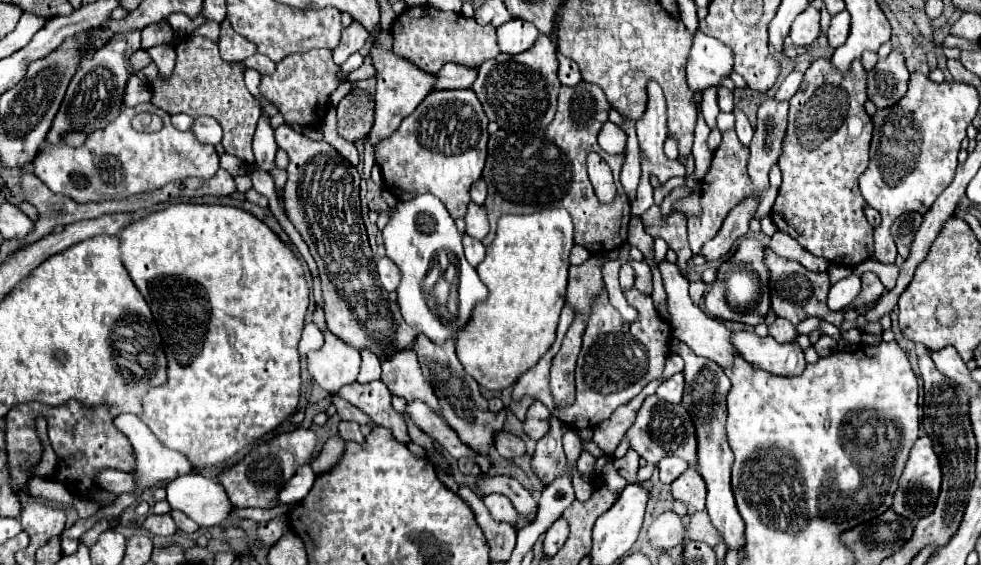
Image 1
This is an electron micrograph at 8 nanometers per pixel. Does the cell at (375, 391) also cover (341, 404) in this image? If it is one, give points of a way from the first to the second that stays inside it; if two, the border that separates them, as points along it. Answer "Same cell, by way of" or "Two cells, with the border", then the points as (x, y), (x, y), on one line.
Two cells, with the border (336, 395), (346, 399), (351, 405), (358, 407), (366, 416), (373, 419), (378, 426)

